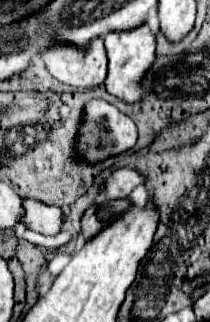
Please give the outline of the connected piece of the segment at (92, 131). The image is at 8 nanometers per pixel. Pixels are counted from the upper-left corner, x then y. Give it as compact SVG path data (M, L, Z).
M92 99L86 103L86 111L82 111L82 127L78 129L78 151L86 155L86 163L96 165L102 163L114 155L120 155L128 149L132 149L138 141L138 129L130 117L126 117L122 111L118 111L112 103L106 103L104 99Z

